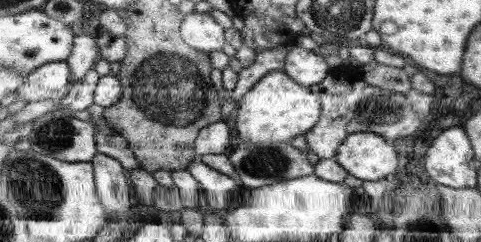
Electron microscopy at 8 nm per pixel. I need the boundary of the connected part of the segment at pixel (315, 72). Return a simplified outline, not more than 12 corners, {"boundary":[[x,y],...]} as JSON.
{"boundary":[[294,45],[282,71],[309,88],[325,80],[328,67],[314,51]]}

